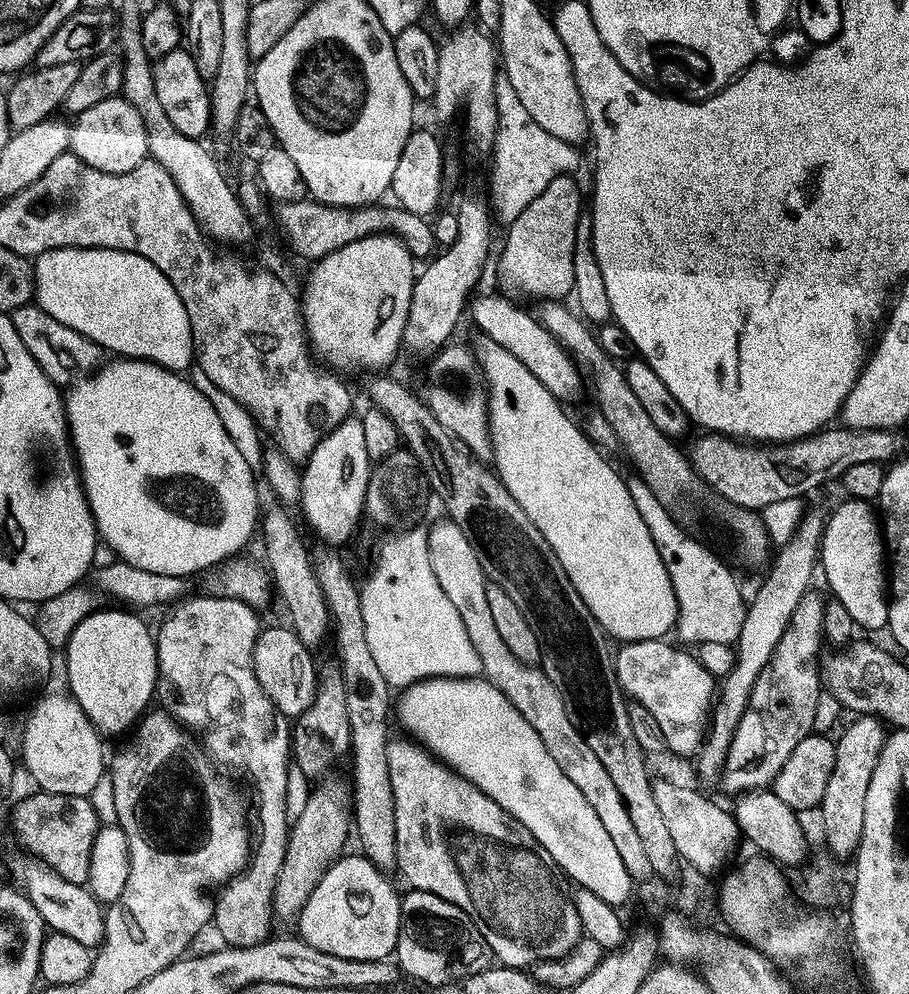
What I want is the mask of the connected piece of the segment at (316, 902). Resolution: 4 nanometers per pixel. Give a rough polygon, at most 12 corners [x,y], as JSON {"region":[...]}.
{"region":[[344,854],[300,911],[298,936],[338,958],[395,953],[401,893]]}

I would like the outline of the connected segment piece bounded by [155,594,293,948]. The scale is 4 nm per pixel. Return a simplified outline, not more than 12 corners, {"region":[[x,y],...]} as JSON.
{"region":[[183,599],[156,637],[159,707],[256,791],[254,851],[219,889],[229,948],[273,935],[289,717],[258,686],[257,609]]}

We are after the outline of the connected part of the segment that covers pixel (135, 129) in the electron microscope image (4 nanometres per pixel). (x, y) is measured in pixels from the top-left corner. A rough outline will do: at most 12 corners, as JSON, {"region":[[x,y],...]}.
{"region":[[119,95],[71,125],[70,151],[122,174],[149,159],[146,126]]}

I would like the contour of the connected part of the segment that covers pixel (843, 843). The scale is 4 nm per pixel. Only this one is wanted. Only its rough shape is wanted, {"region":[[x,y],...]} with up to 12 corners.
{"region":[[857,715],[835,741],[818,815],[833,857],[851,857],[886,739]]}

